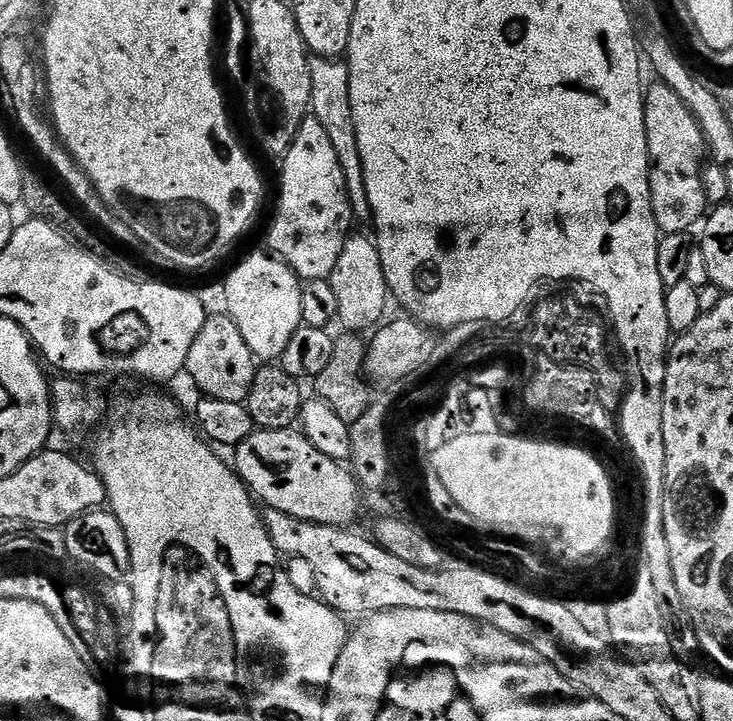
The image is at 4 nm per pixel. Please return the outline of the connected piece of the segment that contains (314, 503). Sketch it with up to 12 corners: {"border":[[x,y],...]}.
{"border":[[254,430],[236,475],[261,505],[355,525],[362,495],[303,431]]}

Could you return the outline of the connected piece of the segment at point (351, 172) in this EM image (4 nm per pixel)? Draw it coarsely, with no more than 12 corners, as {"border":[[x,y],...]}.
{"border":[[312,58],[311,119],[338,153],[352,215],[371,221],[350,74]]}

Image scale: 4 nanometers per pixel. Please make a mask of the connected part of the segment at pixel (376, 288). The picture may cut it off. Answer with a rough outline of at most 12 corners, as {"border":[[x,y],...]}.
{"border":[[349,235],[330,279],[339,323],[372,330],[390,293],[375,239]]}

